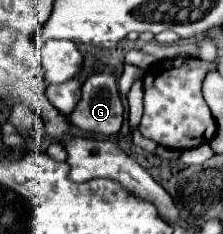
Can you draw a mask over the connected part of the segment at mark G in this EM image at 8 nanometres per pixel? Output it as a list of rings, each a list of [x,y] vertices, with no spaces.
[[[93,74],[85,80],[83,98],[69,122],[91,136],[115,136],[121,130],[123,104],[113,74]]]

